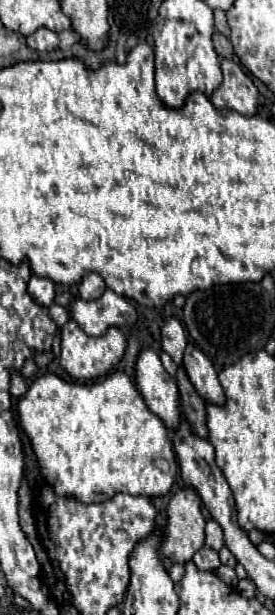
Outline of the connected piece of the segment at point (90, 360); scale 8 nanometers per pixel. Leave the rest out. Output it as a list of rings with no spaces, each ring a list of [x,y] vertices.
[[[69,319],[63,329],[61,329],[61,367],[75,379],[95,379],[101,375],[107,375],[121,359],[127,347],[127,341],[123,337],[123,333],[117,327],[111,327],[105,335],[99,337],[91,337],[87,333],[81,331],[81,327]]]

